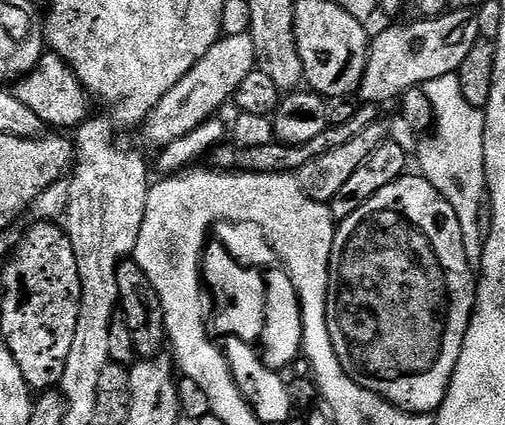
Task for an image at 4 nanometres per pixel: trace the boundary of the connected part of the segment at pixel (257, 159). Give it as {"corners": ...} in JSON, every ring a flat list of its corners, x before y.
{"corners":[[375,104,360,105,353,120,347,124,332,126,331,129,321,132,321,136,317,136,317,140,309,140,309,144,285,144,276,140,261,148,244,146,242,149,235,144,230,144,231,146,220,144,213,151,216,162,214,165,220,171,231,172,238,167,235,165,243,158,242,169,249,174,295,174,296,172,303,172,306,171,310,162,317,160,317,156,325,156,325,152,333,152,337,148,349,144,349,140,353,140,353,136,361,136,361,132,365,132,365,128,369,128,374,122,380,121,379,110,380,107]]}

